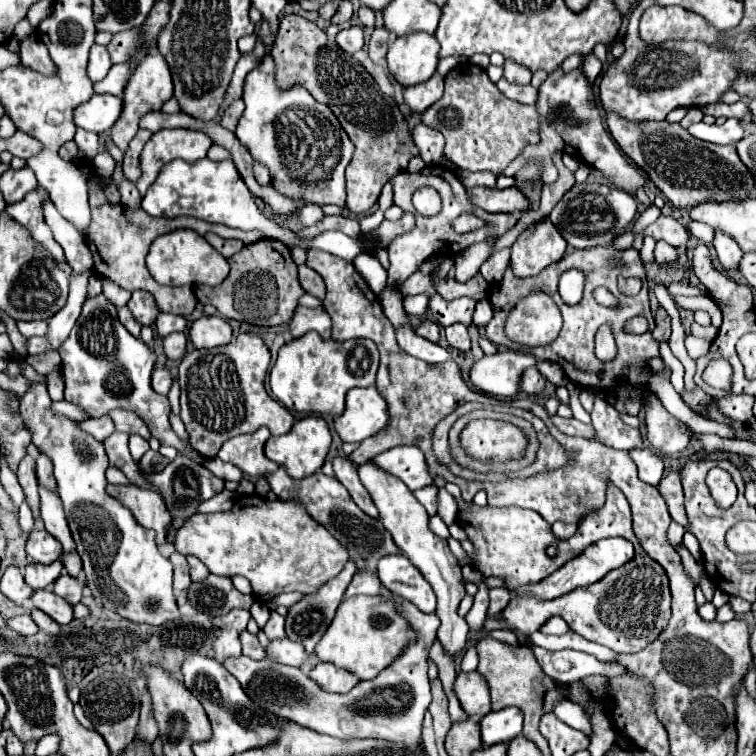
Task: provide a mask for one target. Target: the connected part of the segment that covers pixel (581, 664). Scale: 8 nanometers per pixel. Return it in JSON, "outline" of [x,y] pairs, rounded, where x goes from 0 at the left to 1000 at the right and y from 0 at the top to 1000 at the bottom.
{"outline":[[[683,839],[688,852],[698,852],[709,862],[709,873],[717,878],[717,886],[730,894],[735,902],[746,899],[746,905],[757,899],[767,899],[783,892],[796,892],[804,897],[812,897],[817,892],[825,892],[823,881],[817,878],[802,878],[791,876],[786,868],[775,862],[762,862],[762,860],[738,860],[728,862],[722,857],[714,857],[701,849],[696,843]]]}

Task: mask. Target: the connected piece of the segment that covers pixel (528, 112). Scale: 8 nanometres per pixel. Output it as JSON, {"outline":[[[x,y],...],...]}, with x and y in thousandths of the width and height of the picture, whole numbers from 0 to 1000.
{"outline":[[[606,85],[593,95],[587,111],[587,127],[561,146],[556,159],[587,177],[587,206],[606,222],[646,225],[659,233],[696,190],[714,188],[709,143],[672,132],[635,87]]]}

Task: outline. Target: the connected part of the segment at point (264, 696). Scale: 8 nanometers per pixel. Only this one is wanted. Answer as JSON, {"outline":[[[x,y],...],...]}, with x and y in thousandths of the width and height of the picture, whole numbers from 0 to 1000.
{"outline":[[[505,775],[505,788],[521,791],[532,815],[542,820],[548,833],[553,836],[550,849],[513,884],[508,884],[497,897],[474,902],[460,918],[439,918],[429,915],[410,894],[399,892],[397,884],[376,881],[357,873],[328,873],[317,868],[312,873],[302,873],[296,881],[323,910],[323,915],[333,923],[336,931],[349,937],[352,942],[386,952],[397,960],[407,960],[423,971],[463,979],[463,976],[500,976],[516,981],[532,981],[540,989],[558,987],[558,955],[561,942],[569,934],[569,902],[563,894],[563,873],[566,857],[577,847],[577,833],[582,828],[579,815],[556,810],[548,799],[534,796],[529,788],[519,788]]]}

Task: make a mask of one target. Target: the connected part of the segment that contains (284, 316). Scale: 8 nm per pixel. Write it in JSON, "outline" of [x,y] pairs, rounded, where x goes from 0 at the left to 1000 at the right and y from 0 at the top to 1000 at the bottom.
{"outline":[[[352,315],[339,323],[323,325],[323,331],[302,341],[302,347],[302,368],[286,381],[259,376],[259,394],[267,402],[286,405],[286,410],[299,423],[315,423],[339,431],[378,431],[389,418],[397,392],[402,389],[402,384],[394,376],[394,360],[384,339],[384,328],[368,317]]]}

